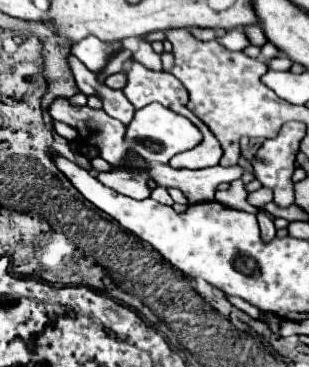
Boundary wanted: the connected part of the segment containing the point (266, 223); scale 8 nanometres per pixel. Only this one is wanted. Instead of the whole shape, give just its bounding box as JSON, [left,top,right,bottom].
[256,213,276,241]

